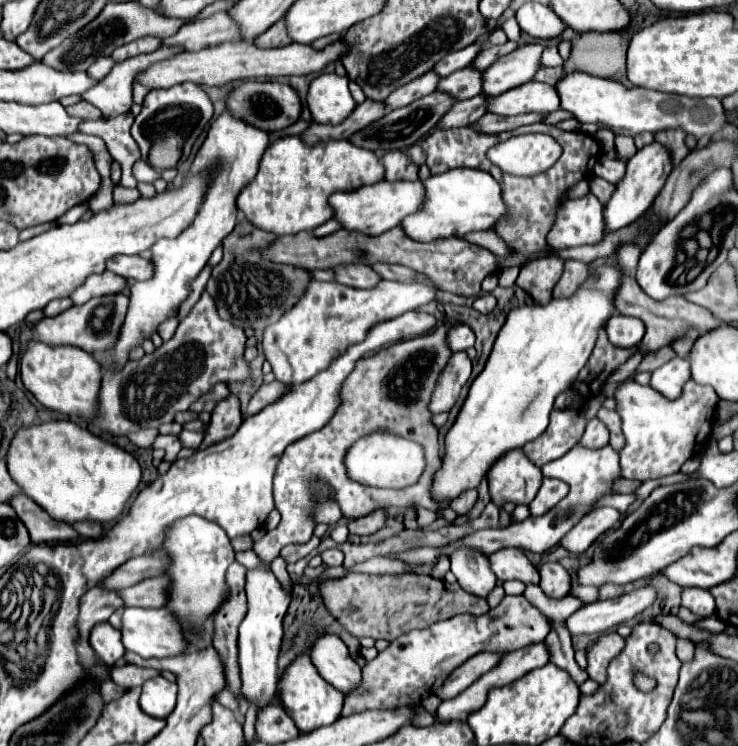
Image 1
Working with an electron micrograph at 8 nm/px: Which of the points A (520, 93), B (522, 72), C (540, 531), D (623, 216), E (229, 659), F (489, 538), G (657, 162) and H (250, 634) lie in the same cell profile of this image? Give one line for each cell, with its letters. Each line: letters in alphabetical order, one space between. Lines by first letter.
A
B
C F
D G
E
H

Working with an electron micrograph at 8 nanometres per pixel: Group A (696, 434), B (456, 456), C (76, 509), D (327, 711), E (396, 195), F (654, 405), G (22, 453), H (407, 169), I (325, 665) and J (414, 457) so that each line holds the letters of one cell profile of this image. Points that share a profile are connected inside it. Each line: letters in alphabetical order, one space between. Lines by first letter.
A F
B
C G
D
E
H
I
J

